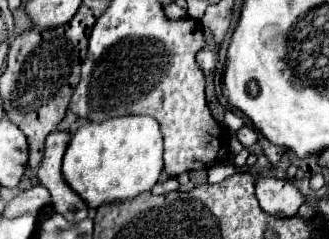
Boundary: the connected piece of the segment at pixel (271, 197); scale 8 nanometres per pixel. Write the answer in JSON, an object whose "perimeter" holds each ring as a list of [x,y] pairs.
{"perimeter":[[[259,178],[257,200],[267,214],[273,216],[295,216],[305,196],[289,182],[279,178]]]}

